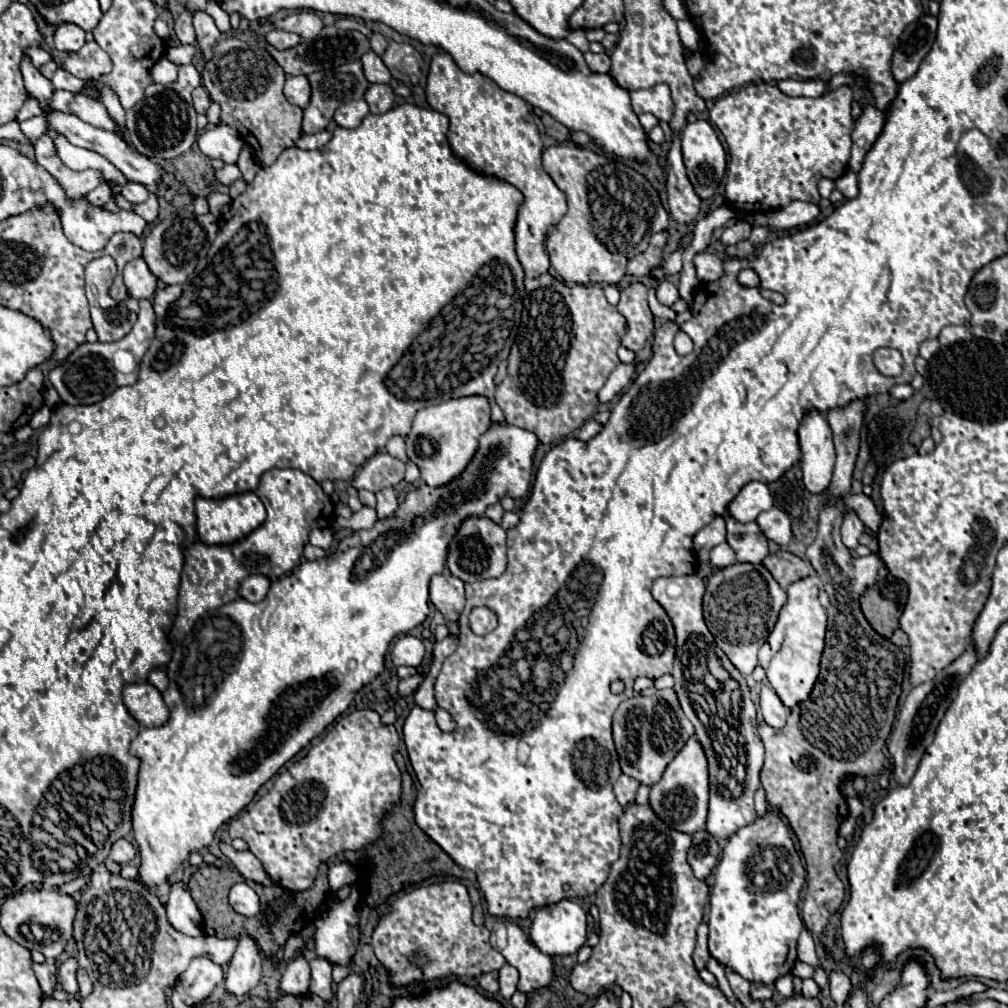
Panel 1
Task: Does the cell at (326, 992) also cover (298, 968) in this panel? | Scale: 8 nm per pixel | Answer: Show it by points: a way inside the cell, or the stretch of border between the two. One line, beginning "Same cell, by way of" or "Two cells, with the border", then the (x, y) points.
Two cells, with the border (298, 955), (303, 956), (309, 962), (311, 976), (311, 980), (309, 983), (310, 994)

